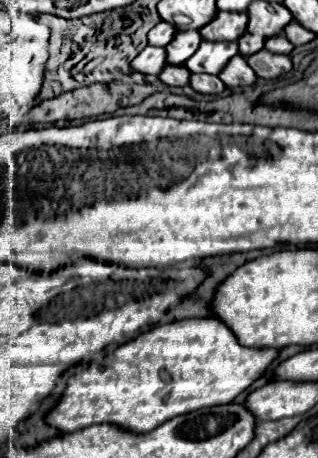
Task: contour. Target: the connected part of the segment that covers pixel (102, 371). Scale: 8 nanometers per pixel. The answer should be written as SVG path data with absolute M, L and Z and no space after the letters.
M192 317L166 325L156 325L150 331L138 335L136 339L120 345L100 363L94 363L88 369L76 373L60 405L46 417L46 421L60 433L74 433L96 423L114 423L134 433L146 433L172 417L232 401L242 391L246 391L258 377L262 377L266 367L276 357L278 349L240 345L234 331L218 317Z

